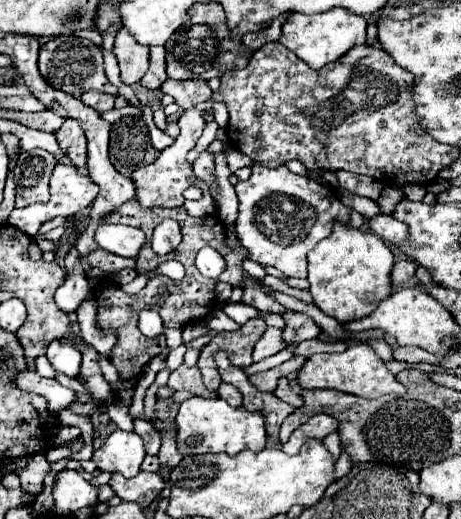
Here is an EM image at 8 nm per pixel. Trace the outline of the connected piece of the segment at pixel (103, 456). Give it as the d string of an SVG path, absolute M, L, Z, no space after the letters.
M121 429L111 433L107 441L93 451L93 461L99 471L121 473L125 477L135 477L139 473L143 457L143 439L137 433L127 433Z

